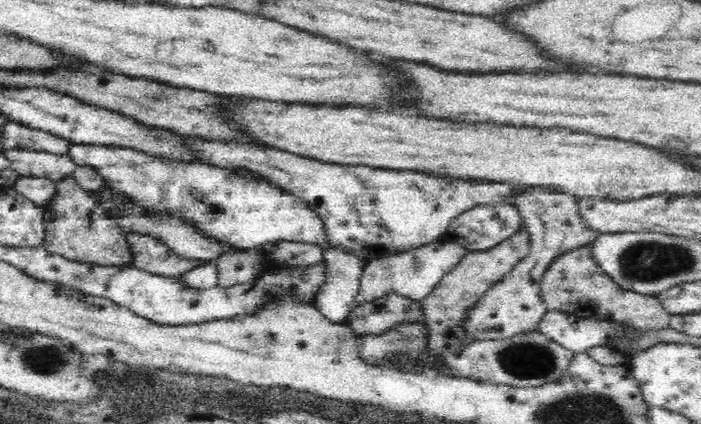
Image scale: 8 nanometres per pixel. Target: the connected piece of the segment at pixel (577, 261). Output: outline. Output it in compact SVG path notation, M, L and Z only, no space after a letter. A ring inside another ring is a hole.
M590 245L570 250L555 258L541 284L541 297L548 310L578 314L582 318L618 323L640 331L658 330L669 326L670 317L658 297L626 290L606 276L592 259Z

